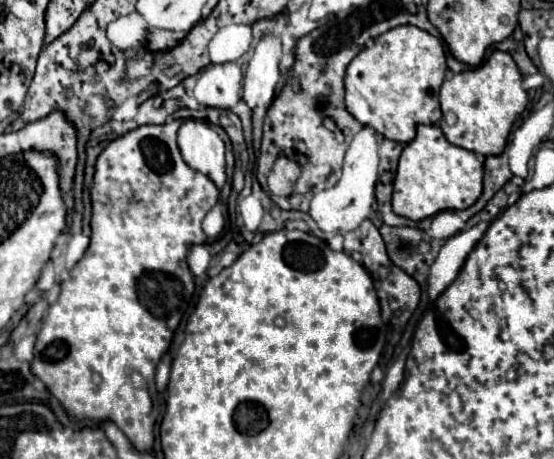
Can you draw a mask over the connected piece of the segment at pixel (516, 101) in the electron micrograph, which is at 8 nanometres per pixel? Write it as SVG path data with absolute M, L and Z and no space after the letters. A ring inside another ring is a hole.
M495 50L479 68L459 72L441 86L441 130L445 138L465 150L483 156L503 152L513 122L527 106L527 92L521 86L523 76L511 54Z

